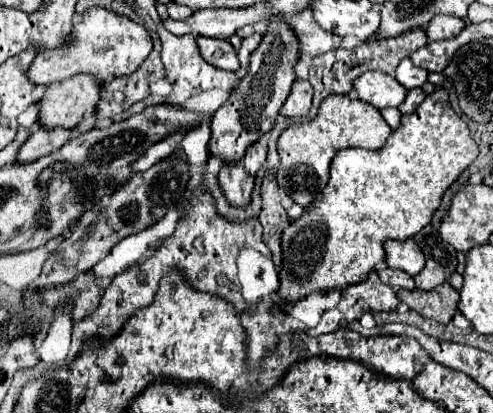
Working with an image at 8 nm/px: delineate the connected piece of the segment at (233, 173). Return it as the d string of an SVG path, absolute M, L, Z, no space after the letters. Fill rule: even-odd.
M224 163L218 173L218 181L226 199L232 205L244 207L246 203L250 203L254 179L250 173L246 173L242 163Z

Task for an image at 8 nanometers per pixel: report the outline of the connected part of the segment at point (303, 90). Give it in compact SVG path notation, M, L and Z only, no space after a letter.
M296 79L280 113L284 117L306 117L310 105L312 105L312 85L308 81Z

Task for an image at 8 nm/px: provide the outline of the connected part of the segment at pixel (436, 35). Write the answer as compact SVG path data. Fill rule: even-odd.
M440 15L440 17L434 17L428 23L426 33L428 33L430 41L440 41L440 39L452 39L452 37L456 37L464 27L466 27L464 19Z

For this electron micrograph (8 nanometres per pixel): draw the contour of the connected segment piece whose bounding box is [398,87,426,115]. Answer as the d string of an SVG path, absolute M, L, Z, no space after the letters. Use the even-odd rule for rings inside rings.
M420 87L410 89L408 95L406 95L406 99L404 99L404 103L402 103L398 109L400 109L404 115L410 113L410 111L416 111L416 107L424 101L424 97L426 97L426 95L424 95L424 91L422 91Z

